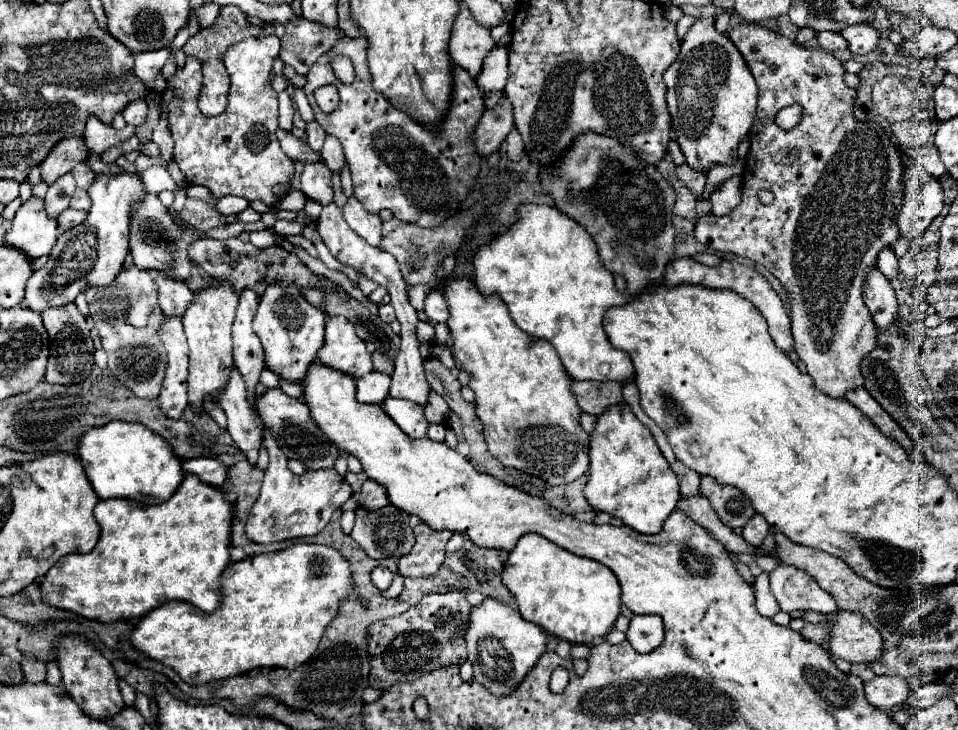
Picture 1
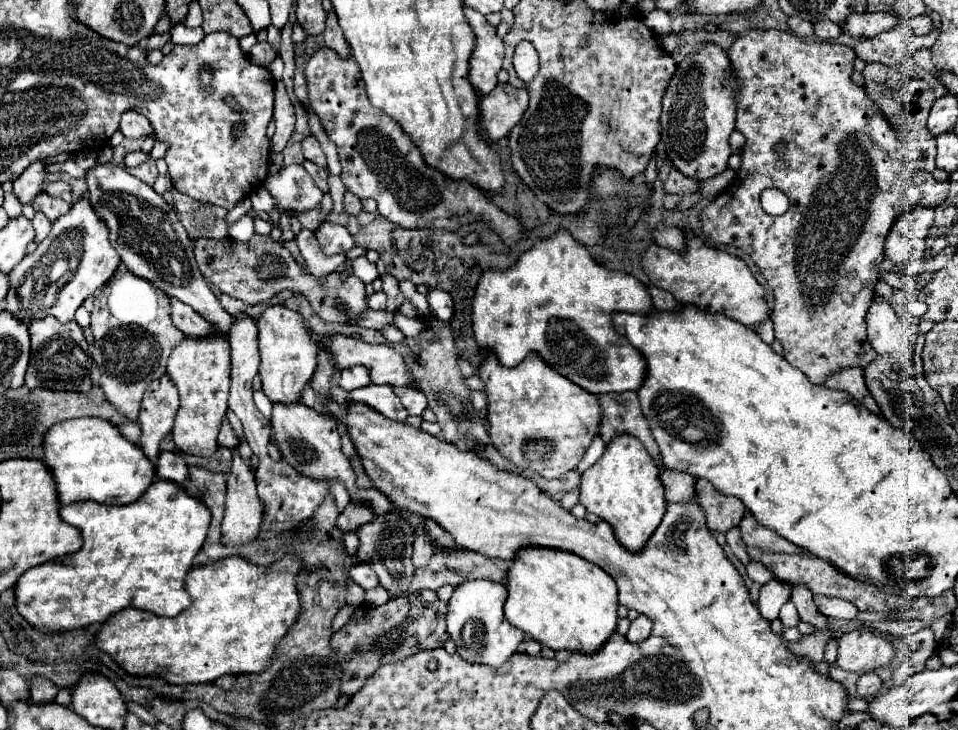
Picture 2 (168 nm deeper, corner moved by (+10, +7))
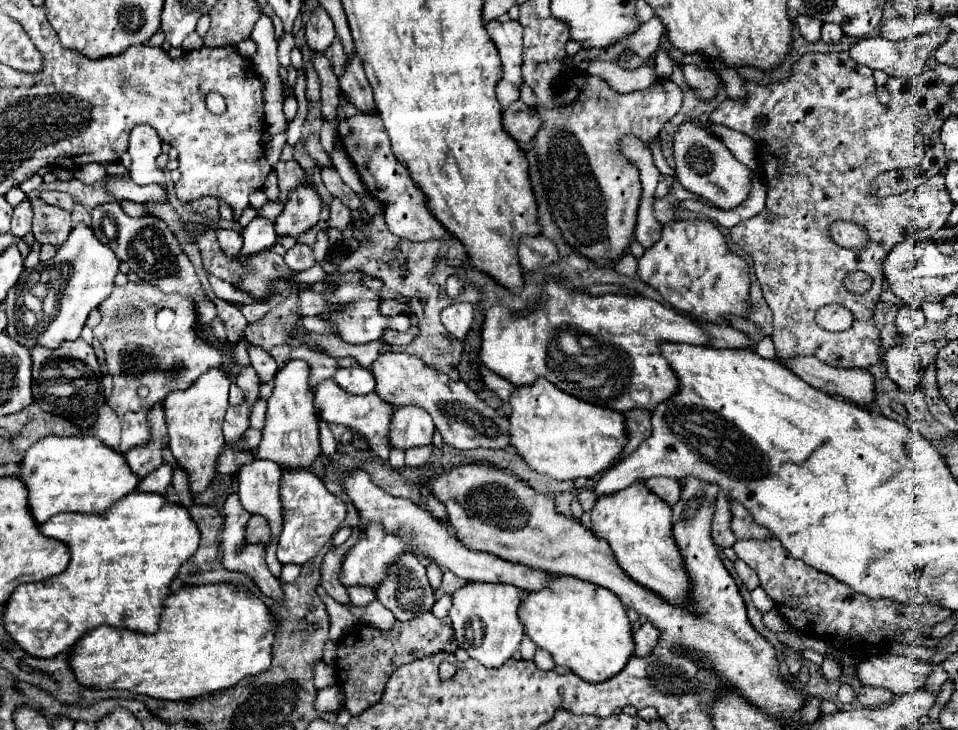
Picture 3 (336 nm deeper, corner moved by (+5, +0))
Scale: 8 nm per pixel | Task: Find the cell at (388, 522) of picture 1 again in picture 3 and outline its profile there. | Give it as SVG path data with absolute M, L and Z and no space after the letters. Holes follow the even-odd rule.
M404 552L404 556L400 556L398 562L394 562L388 570L388 576L384 576L382 584L376 588L376 596L378 600L394 612L396 620L410 620L412 616L418 616L420 612L428 612L432 610L434 604L434 590L428 584L426 578L426 568L422 564L422 560L410 552Z

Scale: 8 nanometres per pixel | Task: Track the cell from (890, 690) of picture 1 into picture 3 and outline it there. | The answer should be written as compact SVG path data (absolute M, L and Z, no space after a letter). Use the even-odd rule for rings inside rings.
M862 686L860 692L858 692L858 700L866 708L876 708L876 706L882 706L882 704L890 704L894 700L894 694L886 688Z

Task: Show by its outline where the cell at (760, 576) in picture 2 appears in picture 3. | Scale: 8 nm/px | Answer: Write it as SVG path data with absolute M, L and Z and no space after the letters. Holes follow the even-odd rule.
M758 586L758 588L752 590L752 602L754 602L754 606L756 606L760 612L766 612L766 610L772 608L772 598L764 592L762 586Z

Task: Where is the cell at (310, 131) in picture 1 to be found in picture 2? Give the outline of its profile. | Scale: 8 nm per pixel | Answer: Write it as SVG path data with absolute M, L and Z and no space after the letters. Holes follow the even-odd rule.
M313 135L305 137L301 145L303 145L303 155L305 155L305 159L307 159L307 161L313 161L315 165L319 165L319 167L327 169L327 161L325 161L325 153L321 151L321 147L319 147L319 141L317 141L317 139L313 137Z

